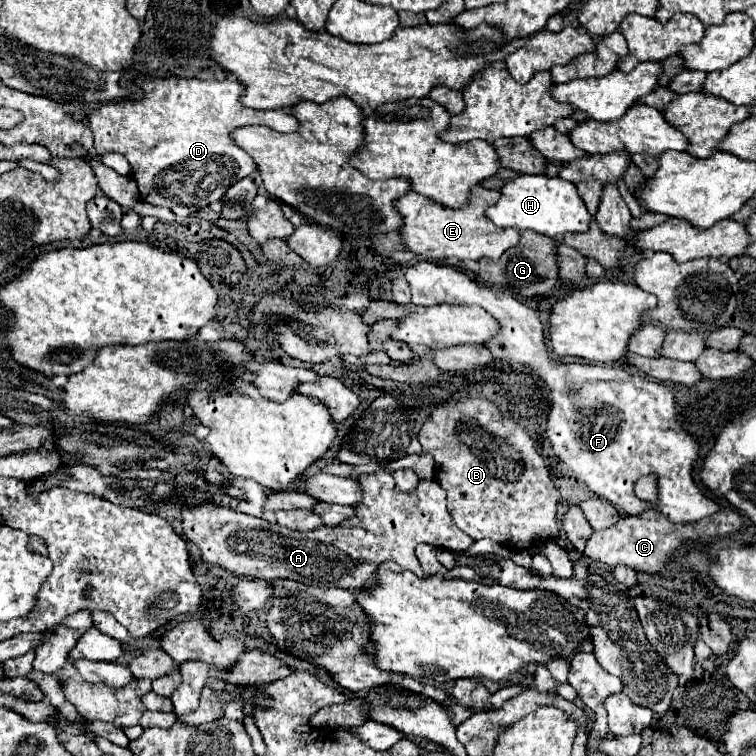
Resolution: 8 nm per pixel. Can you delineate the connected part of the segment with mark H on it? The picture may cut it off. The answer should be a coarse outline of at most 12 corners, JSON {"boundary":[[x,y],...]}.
{"boundary":[[560,176],[504,182],[486,216],[550,238],[586,232],[590,214]]}

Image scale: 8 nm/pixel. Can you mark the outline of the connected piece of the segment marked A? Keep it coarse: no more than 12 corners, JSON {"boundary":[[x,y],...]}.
{"boundary":[[356,478],[354,516],[310,532],[200,502],[182,528],[250,578],[360,590],[414,548],[466,550],[436,480]]}

